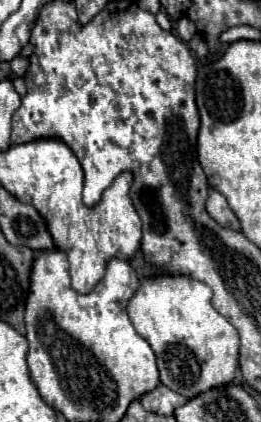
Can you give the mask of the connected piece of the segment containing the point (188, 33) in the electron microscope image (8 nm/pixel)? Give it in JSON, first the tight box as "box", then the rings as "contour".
{"box":[177,16,195,42],"contour":[[[183,16],[183,18],[179,18],[177,20],[177,34],[179,34],[179,38],[183,38],[185,42],[189,42],[191,40],[191,36],[195,34],[195,22],[193,20],[189,20],[187,16]]]}

